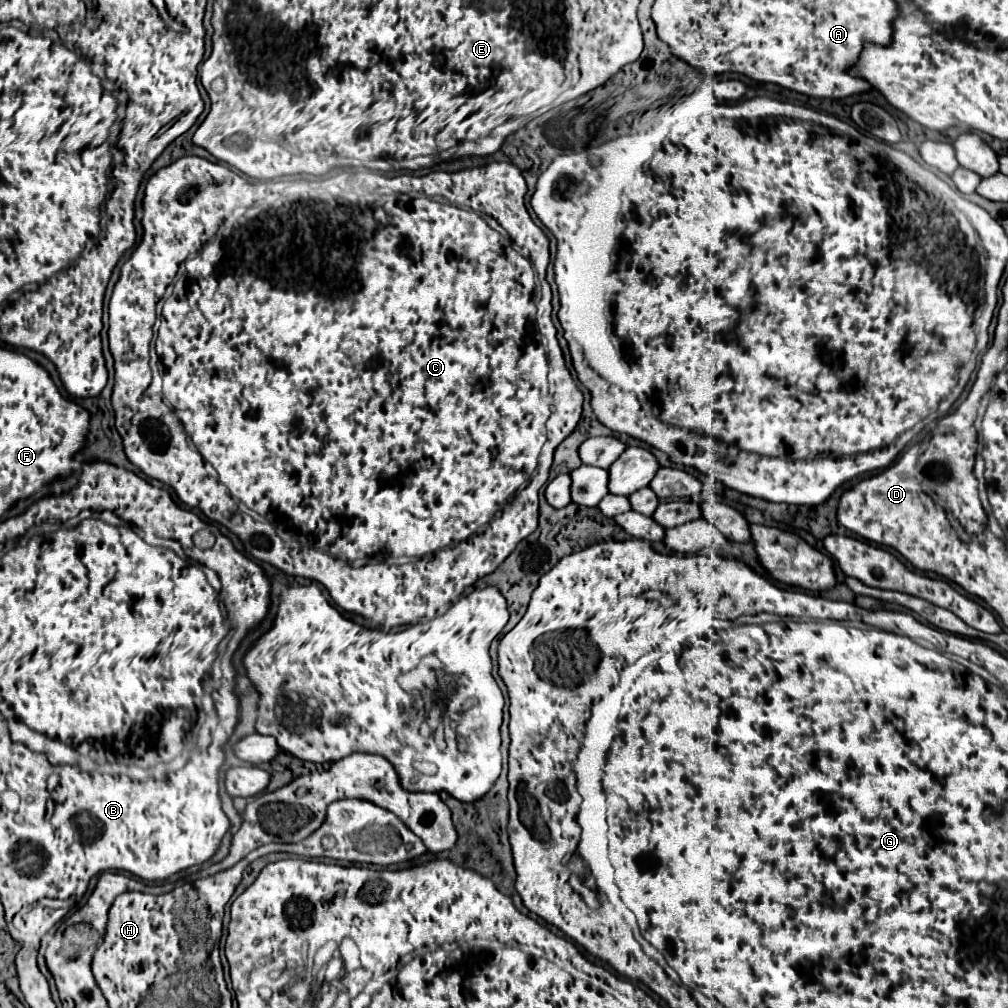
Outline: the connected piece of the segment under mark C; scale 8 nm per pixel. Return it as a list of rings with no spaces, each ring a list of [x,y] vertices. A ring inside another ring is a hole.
[[[186,155],[186,157],[180,157],[180,159],[178,159],[178,161],[174,161],[174,163],[172,163],[172,165],[168,165],[168,167],[164,167],[164,169],[160,169],[160,171],[156,171],[156,173],[154,173],[154,175],[152,175],[152,177],[150,177],[150,179],[148,179],[148,183],[146,183],[146,189],[144,189],[144,199],[142,199],[142,229],[144,229],[144,235],[142,235],[142,241],[140,241],[140,245],[138,245],[138,247],[136,247],[136,249],[134,249],[134,253],[132,253],[132,257],[130,257],[130,259],[128,259],[128,261],[126,261],[126,263],[124,263],[124,265],[122,265],[122,273],[120,273],[120,279],[118,279],[118,283],[116,283],[116,287],[114,287],[114,293],[112,293],[112,299],[110,299],[110,329],[108,329],[108,345],[110,345],[110,353],[112,353],[112,357],[114,357],[114,389],[112,389],[112,407],[114,407],[114,413],[116,413],[116,431],[118,431],[118,433],[120,433],[120,437],[122,437],[122,443],[124,443],[124,453],[126,453],[126,457],[128,457],[128,459],[130,459],[130,463],[132,463],[132,465],[136,465],[136,467],[138,467],[138,469],[140,469],[140,471],[142,471],[142,473],[144,473],[144,475],[148,475],[148,477],[150,477],[150,479],[156,479],[156,481],[160,481],[160,483],[164,483],[164,485],[168,485],[168,487],[172,487],[172,489],[174,489],[174,491],[176,491],[176,495],[178,495],[178,499],[180,499],[180,501],[182,501],[182,503],[186,503],[186,505],[188,505],[188,507],[198,507],[198,509],[200,509],[200,511],[202,511],[202,513],[204,513],[204,515],[206,515],[206,517],[208,517],[208,519],[212,519],[212,521],[216,521],[216,523],[220,523],[220,525],[224,525],[224,527],[226,527],[226,529],[230,529],[230,531],[232,531],[232,533],[234,533],[234,535],[238,535],[238,539],[240,539],[240,541],[242,541],[242,545],[244,545],[244,551],[246,551],[246,553],[250,553],[250,555],[252,555],[252,557],[254,557],[254,559],[258,559],[258,561],[264,561],[264,563],[270,563],[270,565],[274,565],[274,567],[276,567],[276,569],[280,569],[280,571],[284,571],[284,573],[286,573],[286,575],[294,575],[294,577],[306,577],[306,579],[312,579],[312,581],[318,581],[318,583],[322,583],[322,585],[324,585],[324,587],[326,587],[326,589],[328,589],[328,593],[330,593],[330,595],[332,595],[332,599],[334,599],[334,603],[336,603],[336,605],[338,605],[338,607],[342,607],[342,609],[344,609],[344,611],[350,611],[350,613],[358,613],[358,615],[362,615],[362,617],[366,617],[366,619],[374,619],[374,621],[376,621],[376,623],[378,623],[378,625],[382,625],[382,627],[386,627],[386,629],[390,629],[390,627],[398,627],[398,625],[412,625],[412,623],[420,623],[420,621],[426,621],[426,619],[432,619],[432,617],[436,617],[436,615],[438,615],[438,613],[442,613],[442,611],[444,611],[444,609],[446,609],[446,607],[448,607],[448,605],[450,605],[450,603],[452,603],[452,601],[456,601],[456,599],[458,599],[458,597],[460,597],[460,595],[462,595],[462,593],[464,593],[464,589],[466,589],[466,587],[470,587],[470,585],[474,585],[474,583],[476,583],[476,581],[478,581],[478,579],[482,579],[482,577],[486,577],[486,575],[490,575],[490,573],[492,573],[492,571],[494,571],[494,569],[496,569],[496,567],[498,567],[498,565],[500,565],[500,563],[502,563],[502,561],[504,561],[504,559],[506,559],[506,557],[508,557],[508,555],[510,555],[510,553],[512,553],[512,551],[514,551],[514,547],[516,547],[516,545],[518,545],[518,543],[520,543],[520,541],[522,541],[522,539],[526,539],[526,537],[528,537],[528,535],[530,535],[530,533],[532,533],[532,531],[534,531],[534,529],[536,529],[536,527],[538,527],[538,495],[536,495],[536,493],[538,493],[538,491],[540,491],[540,487],[542,487],[542,485],[544,485],[544,483],[546,483],[546,481],[548,481],[548,479],[549,479],[549,475],[550,475],[550,474],[549,474],[549,473],[550,473],[550,465],[552,465],[552,463],[553,463],[553,456],[554,456],[554,451],[555,451],[555,449],[556,449],[556,447],[558,447],[558,445],[560,445],[560,443],[562,443],[562,441],[564,441],[564,439],[566,439],[566,437],[568,437],[568,435],[570,435],[570,433],[572,433],[572,431],[574,431],[574,427],[576,427],[576,423],[578,423],[578,419],[580,419],[580,413],[582,413],[582,401],[584,401],[584,397],[582,397],[582,393],[580,393],[580,389],[578,389],[578,387],[576,387],[576,383],[574,383],[574,381],[572,381],[572,377],[570,377],[570,371],[568,371],[568,369],[566,369],[566,365],[564,365],[564,357],[562,357],[562,351],[560,351],[560,345],[558,345],[558,341],[556,341],[556,339],[552,339],[552,341],[550,341],[550,343],[548,343],[548,359],[546,359],[546,353],[544,353],[544,347],[542,347],[542,343],[540,343],[540,335],[538,335],[538,331],[536,331],[536,319],[534,319],[534,315],[536,315],[536,307],[552,307],[552,305],[550,305],[550,301],[552,301],[552,291],[550,291],[550,285],[548,285],[548,283],[546,283],[546,267],[548,267],[548,261],[550,261],[550,251],[548,251],[548,239],[546,239],[546,235],[544,235],[544,233],[542,233],[542,229],[540,229],[540,227],[536,227],[536,225],[534,225],[534,221],[532,221],[532,219],[530,219],[530,215],[528,215],[528,211],[526,211],[526,205],[524,205],[524,195],[526,195],[526,181],[524,181],[524,177],[522,177],[522,173],[520,173],[520,171],[518,171],[518,167],[516,167],[516,165],[512,165],[512,163],[490,163],[490,165],[484,165],[484,167],[474,167],[474,169],[466,169],[466,171],[458,171],[458,173],[446,173],[446,171],[434,171],[434,173],[428,173],[428,175],[424,175],[424,177],[414,177],[414,175],[406,175],[406,174],[400,174],[400,175],[398,175],[398,176],[395,176],[395,177],[392,177],[392,179],[390,179],[390,177],[388,177],[388,176],[387,176],[387,175],[385,175],[385,174],[383,174],[383,175],[382,175],[382,174],[381,174],[381,173],[378,173],[378,172],[372,172],[372,171],[367,171],[367,173],[366,173],[366,171],[360,171],[360,172],[359,172],[359,173],[358,173],[358,172],[357,172],[357,171],[351,171],[351,175],[350,175],[350,174],[349,174],[349,173],[348,173],[348,172],[346,172],[346,171],[341,171],[341,172],[339,172],[339,173],[338,173],[338,174],[337,174],[337,175],[335,175],[335,177],[334,177],[334,176],[331,176],[331,177],[329,177],[329,179],[325,179],[325,178],[321,178],[321,179],[319,179],[319,180],[317,180],[317,179],[311,179],[311,180],[308,180],[308,179],[303,179],[303,182],[302,182],[302,180],[279,180],[279,181],[263,181],[263,182],[251,182],[251,183],[248,183],[248,181],[246,181],[246,179],[244,179],[244,177],[240,177],[240,175],[238,175],[238,173],[234,173],[234,171],[232,171],[232,169],[228,169],[228,167],[224,167],[224,165],[220,165],[220,163],[212,163],[212,161],[208,161],[208,159],[200,159],[200,157],[192,157],[192,155]],[[408,191],[422,191],[422,193],[424,193],[424,197],[406,197],[406,193],[408,193]],[[430,195],[440,195],[440,197],[444,197],[444,199],[448,199],[448,203],[438,203],[438,201],[434,201],[434,199],[430,199]],[[236,207],[250,207],[250,209],[248,209],[248,211],[244,211],[244,215],[240,215],[240,217],[236,217],[236,219],[234,219],[234,221],[226,221],[226,225],[224,225],[224,227],[222,227],[222,229],[220,229],[220,231],[218,231],[218,227],[220,227],[220,223],[224,223],[224,219],[226,219],[226,217],[228,217],[228,215],[230,215],[230,213],[232,213],[232,211],[234,211],[234,209],[236,209]],[[478,213],[482,213],[482,215],[490,215],[490,217],[494,217],[494,219],[496,219],[496,221],[498,221],[498,223],[500,223],[500,225],[502,225],[502,227],[504,227],[504,229],[506,229],[506,233],[508,233],[508,235],[510,235],[510,239],[512,239],[512,241],[514,241],[514,243],[516,243],[516,245],[518,245],[518,247],[522,247],[522,249],[526,249],[526,253],[528,253],[528,259],[530,259],[530,261],[532,261],[532,263],[534,263],[534,267],[536,267],[536,273],[538,273],[538,281],[540,281],[540,299],[536,299],[536,305],[534,305],[534,301],[532,301],[532,291],[534,291],[534,271],[532,271],[532,265],[530,265],[530,261],[528,261],[528,259],[526,259],[526,257],[522,257],[522,255],[520,255],[520,253],[516,253],[516,251],[514,251],[514,249],[512,249],[512,245],[510,245],[510,241],[508,241],[508,239],[504,239],[504,237],[502,237],[502,235],[500,235],[500,233],[496,233],[496,231],[494,231],[494,229],[492,229],[492,227],[488,227],[488,225],[486,225],[486,221],[484,221],[484,219],[482,219],[482,217],[480,217],[480,215],[478,215]],[[380,225],[382,225],[382,229],[390,229],[390,231],[388,231],[388,235],[384,235],[384,231],[382,231],[382,233],[380,233],[380,231],[378,231],[378,227],[380,227]],[[314,241],[322,241],[322,243],[330,243],[330,241],[336,241],[336,243],[342,243],[342,241],[346,241],[346,243],[344,243],[344,245],[348,245],[348,247],[350,247],[350,245],[352,245],[352,241],[354,241],[354,249],[356,249],[356,253],[358,253],[358,259],[354,259],[354,255],[352,255],[352,251],[340,251],[340,249],[310,249],[310,247],[312,247],[312,245],[314,245]],[[182,261],[186,261],[186,271],[184,271],[184,275],[182,275],[182,277],[180,277],[180,281],[178,281],[178,283],[176,283],[176,285],[174,285],[174,293],[172,293],[172,297],[170,297],[170,299],[166,299],[166,303],[164,303],[164,309],[162,309],[162,323],[160,323],[160,321],[156,321],[156,320],[157,320],[157,314],[156,314],[156,303],[158,303],[158,301],[160,301],[160,297],[162,297],[162,295],[164,295],[164,291],[166,291],[166,287],[168,287],[168,285],[170,285],[170,283],[172,283],[172,279],[174,279],[174,275],[176,275],[176,271],[178,271],[178,265],[180,265],[180,263],[182,263]],[[534,471],[536,471],[536,475],[534,475],[534,477],[532,477],[532,479],[530,479],[530,483],[528,483],[528,485],[526,485],[526,487],[524,487],[524,489],[522,489],[522,493],[520,493],[520,497],[518,497],[518,495],[516,495],[516,491],[518,491],[518,489],[520,489],[520,487],[522,487],[522,485],[524,485],[524,483],[526,483],[526,481],[528,481],[528,477],[530,477],[530,475],[532,475],[532,473],[534,473]],[[234,497],[236,497],[236,499],[240,499],[240,501],[242,501],[242,503],[244,503],[244,505],[246,505],[246,507],[248,507],[248,509],[250,509],[250,511],[254,511],[254,513],[256,513],[256,519],[254,519],[254,517],[252,517],[252,515],[248,515],[248,513],[242,513],[242,511],[240,511],[240,509],[238,509],[238,503],[236,503],[236,501],[234,501]],[[498,511],[502,511],[502,515],[500,515],[500,517],[498,517],[498,519],[492,519],[492,517],[494,517],[494,515],[496,515],[496,513],[498,513]],[[400,557],[408,557],[408,561],[406,561],[406,563],[394,563],[394,561],[396,561],[396,559],[400,559]]]

